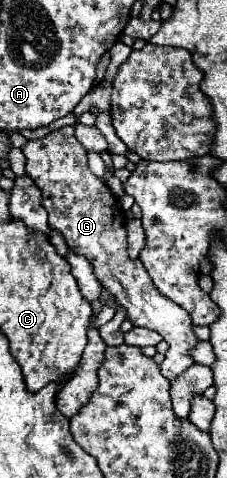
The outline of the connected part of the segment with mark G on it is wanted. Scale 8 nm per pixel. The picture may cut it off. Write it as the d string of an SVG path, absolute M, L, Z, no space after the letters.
M64 126L42 140L28 140L26 146L22 146L22 152L26 156L26 176L30 176L42 192L42 206L48 212L50 228L56 228L62 234L70 250L90 260L96 280L108 290L114 302L124 308L126 320L134 326L146 326L162 334L170 350L166 352L166 364L160 364L160 370L169 380L178 377L194 364L188 356L190 348L198 342L192 334L192 320L184 308L156 290L142 262L128 256L124 226L126 212L122 210L120 200L112 196L106 182L90 172L86 150L76 140L74 128Z

